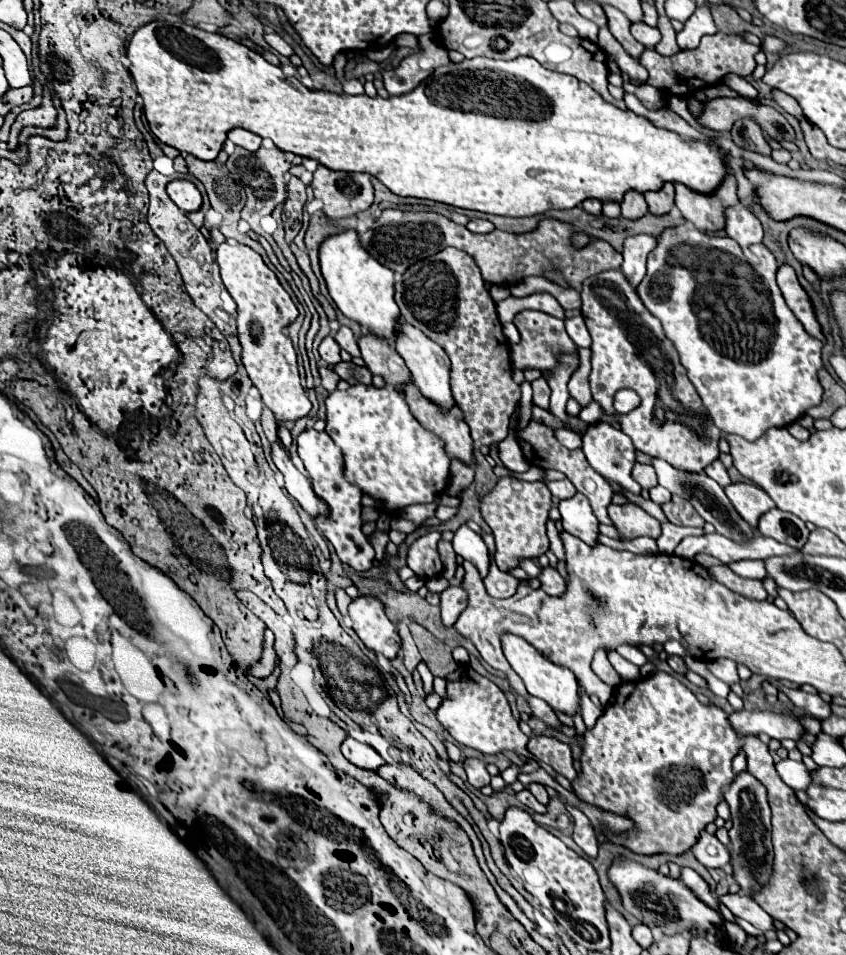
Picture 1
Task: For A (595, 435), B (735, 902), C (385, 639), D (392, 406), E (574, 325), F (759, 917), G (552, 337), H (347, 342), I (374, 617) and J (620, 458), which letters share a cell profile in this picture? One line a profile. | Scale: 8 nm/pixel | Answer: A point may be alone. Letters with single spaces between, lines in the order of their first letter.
A J
B F
C I
D
E
G
H

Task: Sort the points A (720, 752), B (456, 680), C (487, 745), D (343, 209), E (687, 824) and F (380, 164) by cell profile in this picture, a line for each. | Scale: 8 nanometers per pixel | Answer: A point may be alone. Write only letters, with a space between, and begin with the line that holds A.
A E
B C
D
F

